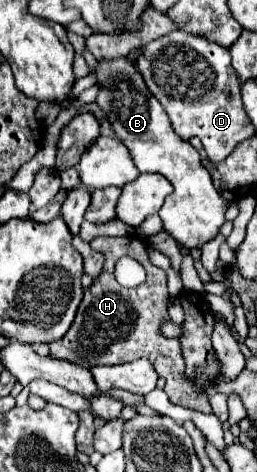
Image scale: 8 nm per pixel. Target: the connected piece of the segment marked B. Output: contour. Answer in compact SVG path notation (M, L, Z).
M117 58L111 62L101 60L95 74L99 76L97 84L101 84L97 104L109 118L117 138L129 148L135 166L141 172L163 174L175 188L173 194L165 198L165 204L159 210L163 230L189 250L213 240L213 236L219 234L219 228L225 222L225 212L229 204L213 186L211 174L201 164L199 152L187 140L181 140L173 132L163 106L147 90L141 74L135 70L133 64L127 62L127 58Z

